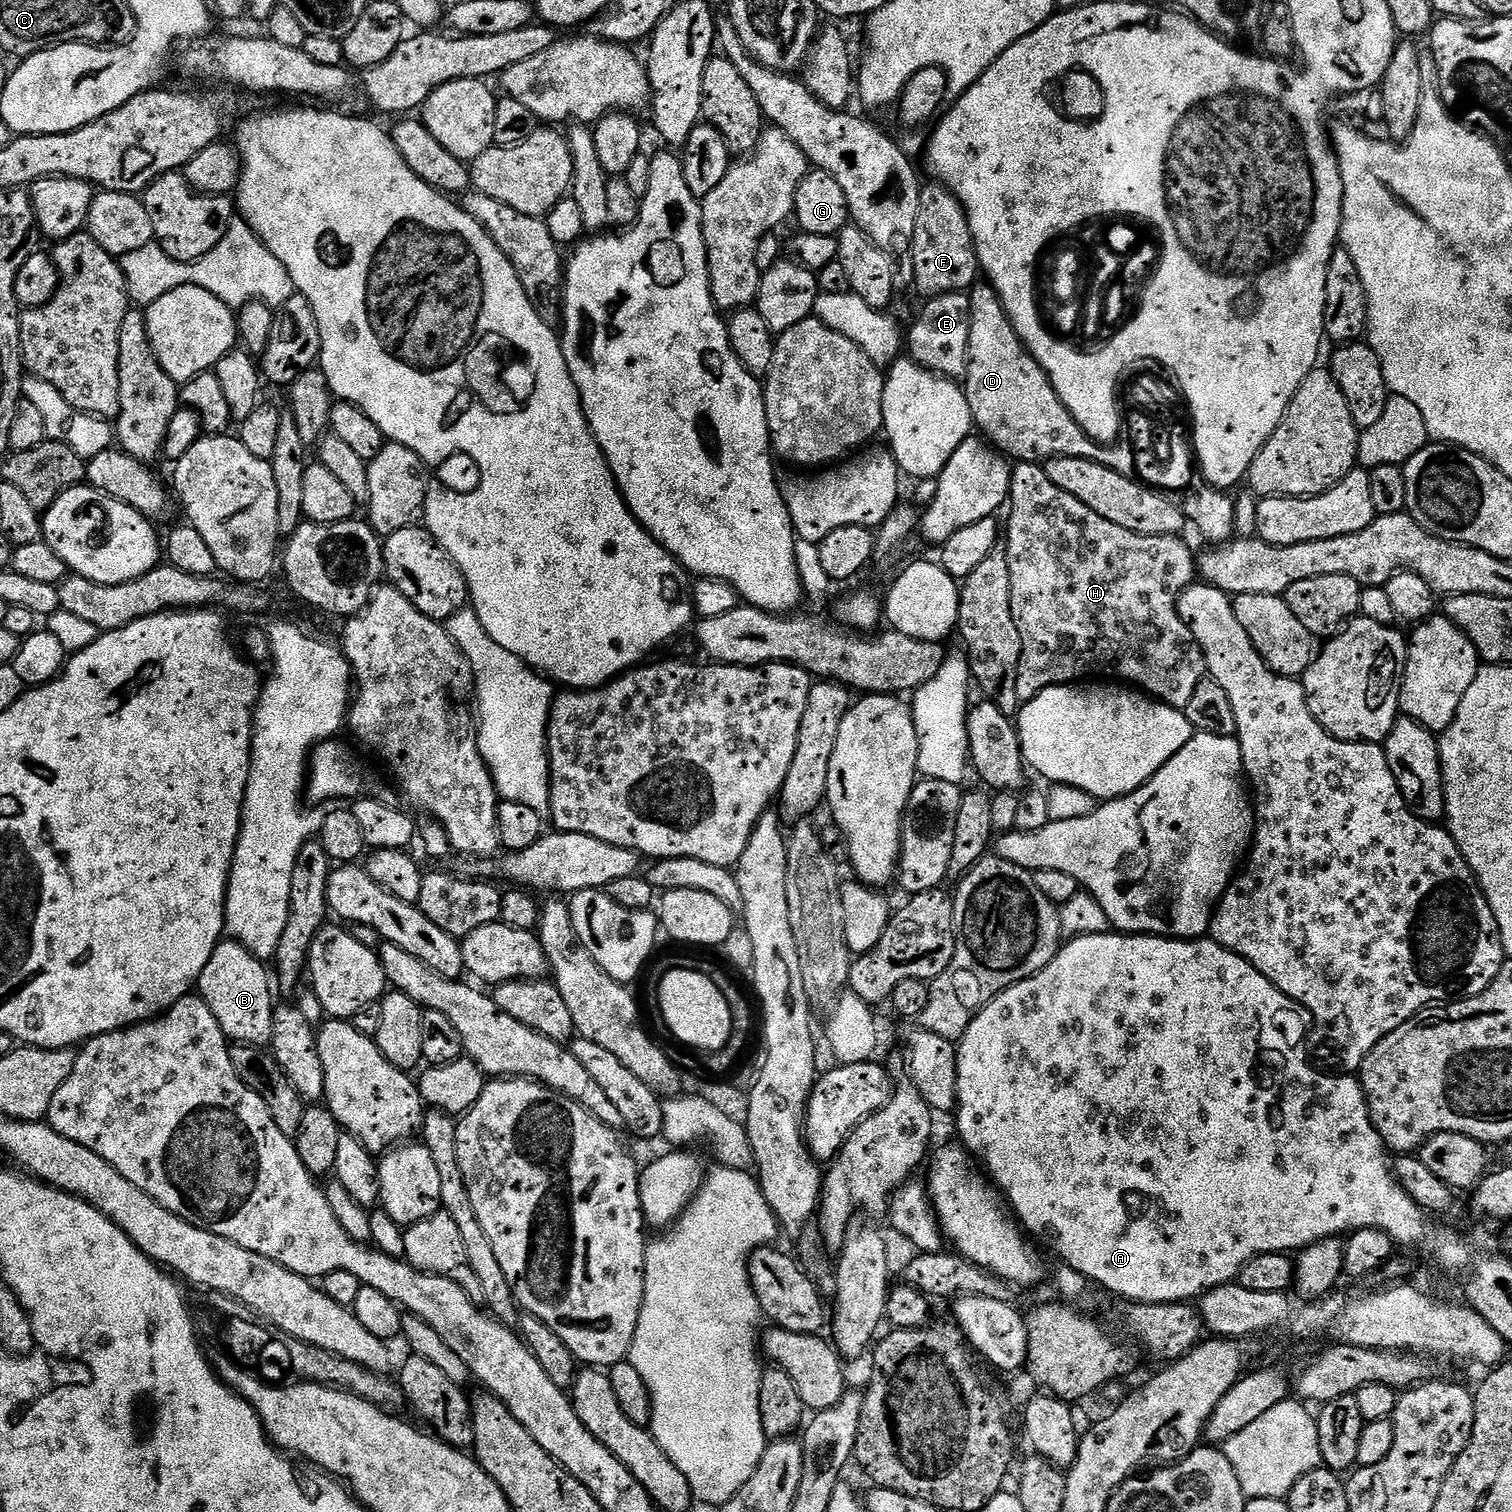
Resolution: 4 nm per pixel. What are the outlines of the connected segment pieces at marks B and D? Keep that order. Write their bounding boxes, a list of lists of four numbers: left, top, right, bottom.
[[198,939,274,1049],[962,282,1109,464]]

